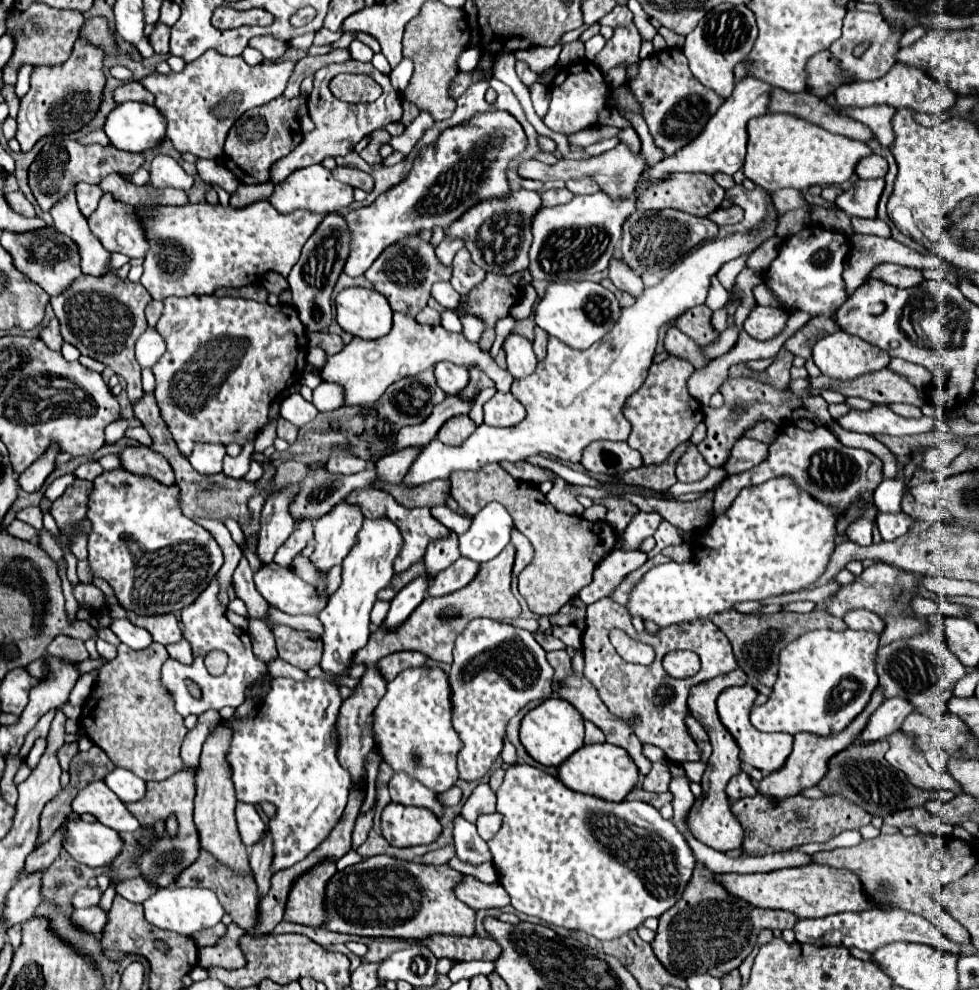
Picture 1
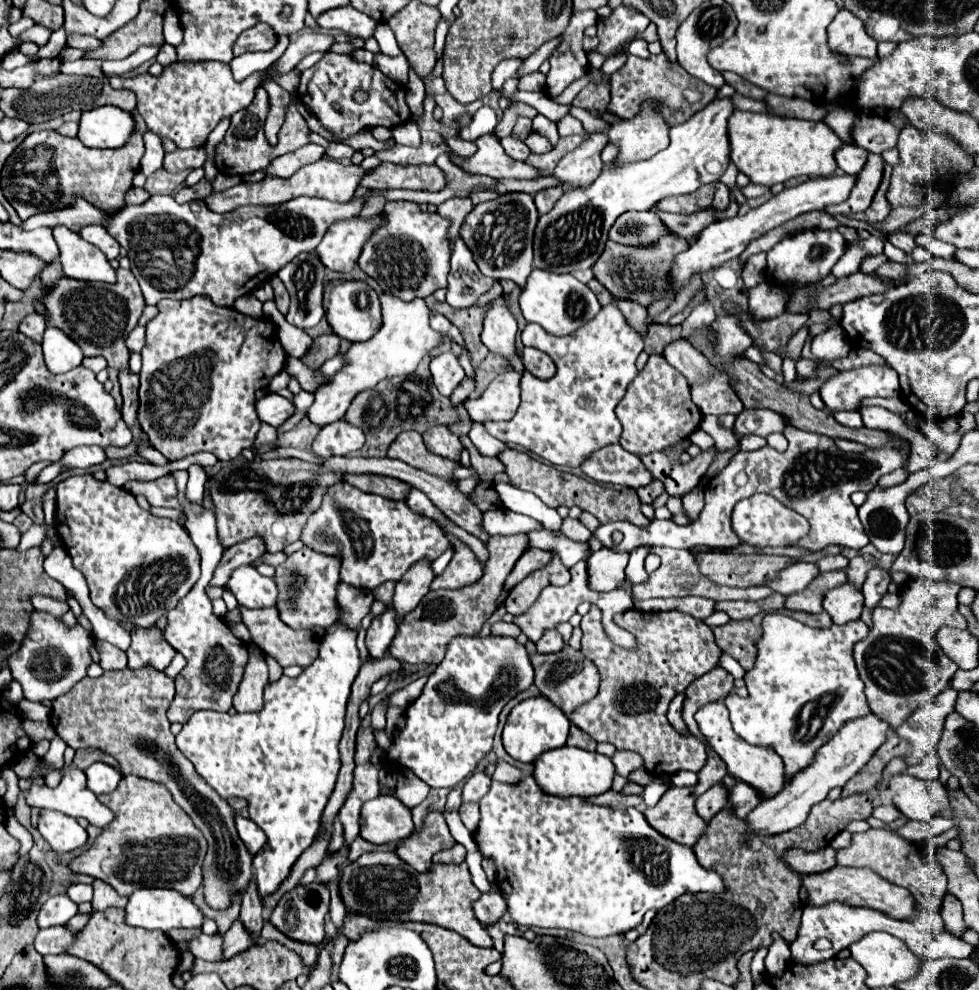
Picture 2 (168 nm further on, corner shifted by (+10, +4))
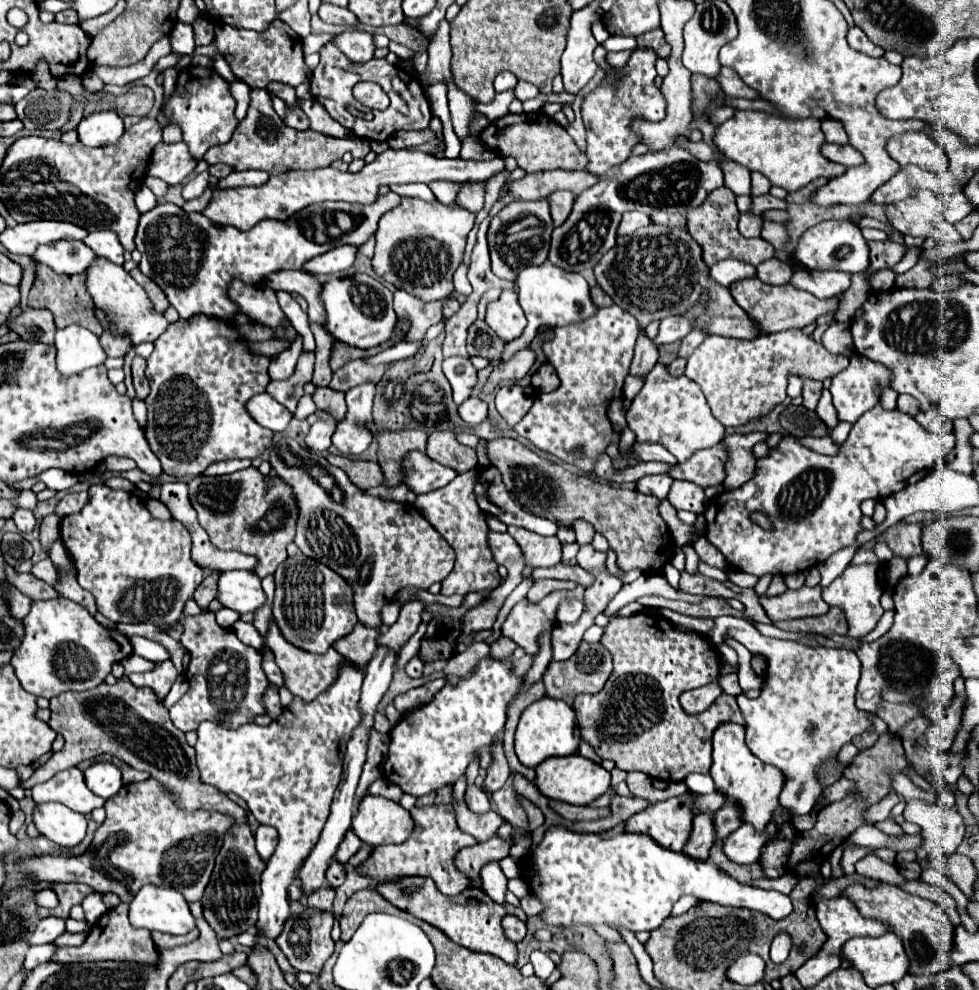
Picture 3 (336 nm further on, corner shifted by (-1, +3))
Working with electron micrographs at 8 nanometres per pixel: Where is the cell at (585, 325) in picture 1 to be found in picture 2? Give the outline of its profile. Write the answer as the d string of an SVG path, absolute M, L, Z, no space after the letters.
M534 269L520 293L520 309L528 323L538 323L552 335L568 335L586 325L602 309L592 289L572 275L556 275Z

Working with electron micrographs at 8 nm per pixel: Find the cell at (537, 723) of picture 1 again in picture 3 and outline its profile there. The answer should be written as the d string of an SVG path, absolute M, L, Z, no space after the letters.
M543 696L541 700L529 704L519 720L517 732L515 732L515 752L523 766L535 768L545 758L551 756L571 756L579 748L581 736L579 726L575 722L575 712L571 706L567 706L563 700L553 700L549 696Z

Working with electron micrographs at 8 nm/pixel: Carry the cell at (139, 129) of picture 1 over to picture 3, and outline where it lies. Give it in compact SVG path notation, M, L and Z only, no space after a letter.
M93 112L77 124L79 142L85 146L115 144L123 132L123 120L117 112Z

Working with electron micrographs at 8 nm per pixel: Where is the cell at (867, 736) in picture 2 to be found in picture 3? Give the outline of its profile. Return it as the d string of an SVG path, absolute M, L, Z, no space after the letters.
M769 822L767 828L757 834L751 824L741 824L729 838L723 840L723 852L731 862L739 866L749 866L759 860L761 848L767 844L767 838L775 832L775 824Z

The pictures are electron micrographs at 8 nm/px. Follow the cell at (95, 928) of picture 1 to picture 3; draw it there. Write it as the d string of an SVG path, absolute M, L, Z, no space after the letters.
M45 944L45 946L33 946L27 950L25 958L23 958L23 966L21 966L21 972L25 970L33 970L35 966L43 964L43 962L49 962L49 958L55 954L55 946L53 944Z

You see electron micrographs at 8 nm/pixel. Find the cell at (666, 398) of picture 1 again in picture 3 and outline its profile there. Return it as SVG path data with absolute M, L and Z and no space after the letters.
M655 364L647 374L643 388L627 412L627 424L639 442L663 444L677 458L677 462L685 462L701 448L719 444L725 432L725 428L715 418L711 418L711 410L701 388L685 376L671 376L663 364Z

